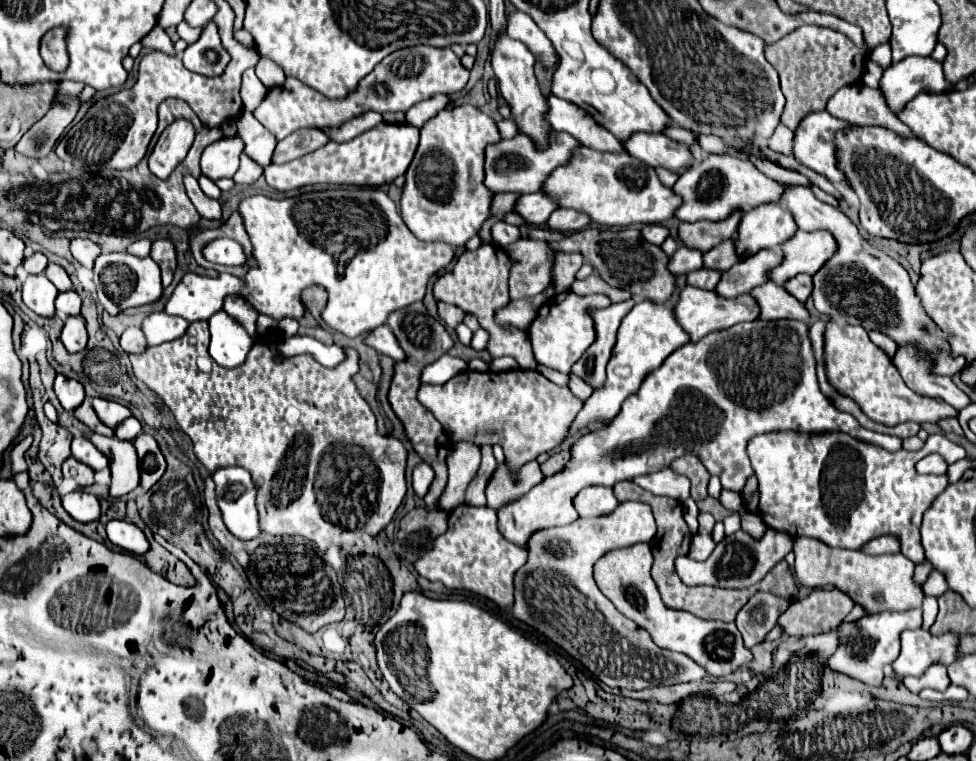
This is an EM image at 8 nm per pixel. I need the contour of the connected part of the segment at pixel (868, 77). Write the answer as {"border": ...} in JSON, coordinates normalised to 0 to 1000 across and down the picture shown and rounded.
{"border":[[[889,78],[887,88],[885,88],[885,96],[883,96],[883,104],[887,106],[887,112],[891,112],[891,114],[900,114],[904,99],[906,99],[906,91],[904,91],[902,85],[898,85],[893,78]]]}

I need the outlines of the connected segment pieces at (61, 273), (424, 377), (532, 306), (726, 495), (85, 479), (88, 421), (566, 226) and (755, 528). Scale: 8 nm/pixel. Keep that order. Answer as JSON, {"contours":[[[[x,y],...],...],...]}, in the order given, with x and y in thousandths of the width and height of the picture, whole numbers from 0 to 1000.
{"contours":[[[[49,346],[49,353],[45,356],[45,361],[59,377],[59,382],[68,382],[68,380],[74,377],[74,369],[72,369],[68,353],[57,348],[57,346],[55,346],[55,351],[51,351],[51,346]]],[[[453,466],[451,472],[447,472],[441,480],[434,480],[434,488],[430,490],[430,503],[441,503],[441,506],[451,506],[455,501],[461,501],[465,493],[477,488],[477,474],[473,474],[471,469],[463,469],[463,466]]],[[[551,388],[545,396],[539,396],[539,393],[523,396],[520,403],[516,403],[516,406],[512,406],[508,411],[508,422],[510,424],[518,424],[518,427],[527,427],[527,430],[539,435],[543,430],[543,424],[547,422],[547,417],[549,417],[547,411],[551,411],[555,398],[557,398],[555,388]]],[[[742,643],[740,650],[738,650],[738,658],[740,658],[742,664],[746,664],[748,671],[756,671],[756,669],[758,669],[758,648],[754,648],[754,645]]],[[[70,601],[70,606],[66,606],[64,622],[68,629],[76,629],[82,640],[90,640],[96,635],[96,619],[90,611],[78,606],[76,601]]],[[[88,522],[88,527],[76,540],[76,545],[78,545],[78,551],[82,551],[86,558],[90,558],[96,569],[117,574],[117,564],[109,561],[109,558],[98,548],[98,543],[96,543],[96,537],[94,537],[94,530],[92,530],[92,522]]],[[[570,275],[564,288],[561,288],[561,298],[568,301],[568,304],[576,304],[576,306],[586,306],[586,304],[594,304],[598,298],[602,298],[605,293],[605,285],[596,277],[590,277],[590,275]]],[[[762,674],[760,679],[762,679],[762,682],[760,682],[760,695],[762,695],[764,700],[768,700],[770,706],[779,706],[779,703],[783,700],[783,695],[785,695],[785,693],[783,693],[783,685],[781,685],[777,677],[770,677],[770,679],[768,679],[768,677]]]]}

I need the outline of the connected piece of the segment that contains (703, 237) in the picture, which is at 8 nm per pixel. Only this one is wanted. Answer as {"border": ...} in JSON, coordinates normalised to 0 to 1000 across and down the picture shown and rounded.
{"border":[[[750,277],[744,288],[740,290],[711,290],[711,293],[697,293],[695,301],[695,311],[701,322],[717,327],[719,332],[723,332],[725,327],[738,322],[740,317],[748,314],[750,309],[754,309],[758,285],[762,283],[762,277]]]}

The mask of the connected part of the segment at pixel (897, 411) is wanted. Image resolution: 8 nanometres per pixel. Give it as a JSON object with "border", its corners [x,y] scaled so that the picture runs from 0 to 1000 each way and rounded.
{"border":[[[850,422],[846,427],[844,448],[846,448],[844,472],[846,472],[846,488],[848,488],[850,503],[867,522],[873,522],[893,553],[914,561],[914,558],[920,558],[926,553],[961,556],[967,548],[982,545],[982,540],[977,535],[973,535],[971,530],[941,519],[934,511],[930,511],[930,506],[922,495],[920,485],[914,480],[914,472],[889,445],[889,435],[885,430],[859,427],[859,424]]]}

